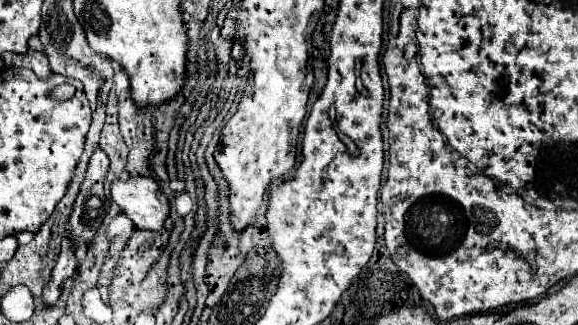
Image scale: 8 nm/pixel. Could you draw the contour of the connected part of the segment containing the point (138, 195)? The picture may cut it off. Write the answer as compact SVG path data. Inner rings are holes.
M140 175L128 177L126 181L114 179L110 185L110 195L138 229L158 231L164 227L170 205L154 179Z

